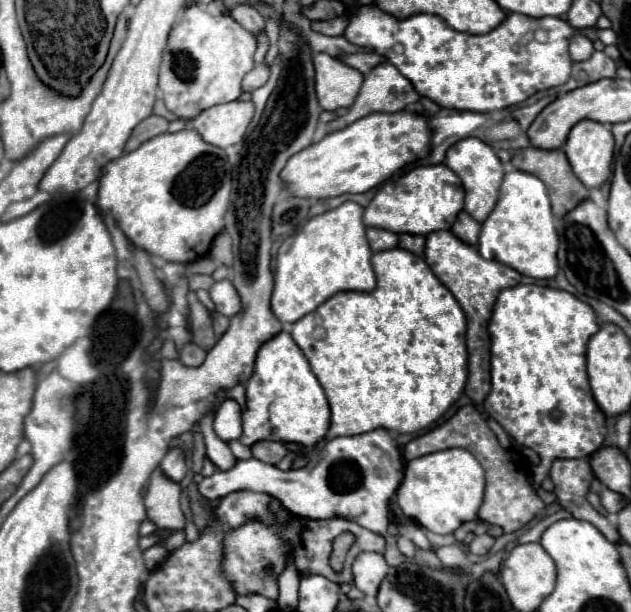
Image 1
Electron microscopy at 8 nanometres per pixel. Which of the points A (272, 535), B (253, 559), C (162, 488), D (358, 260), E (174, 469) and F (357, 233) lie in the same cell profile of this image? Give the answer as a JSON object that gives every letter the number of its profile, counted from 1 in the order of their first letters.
{"A":1,"B":1,"C":2,"D":3,"E":4,"F":3}

